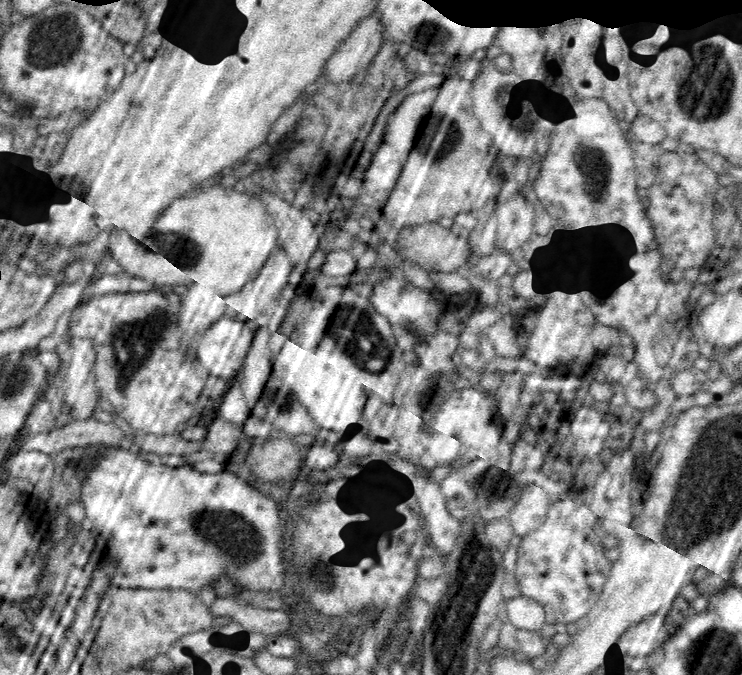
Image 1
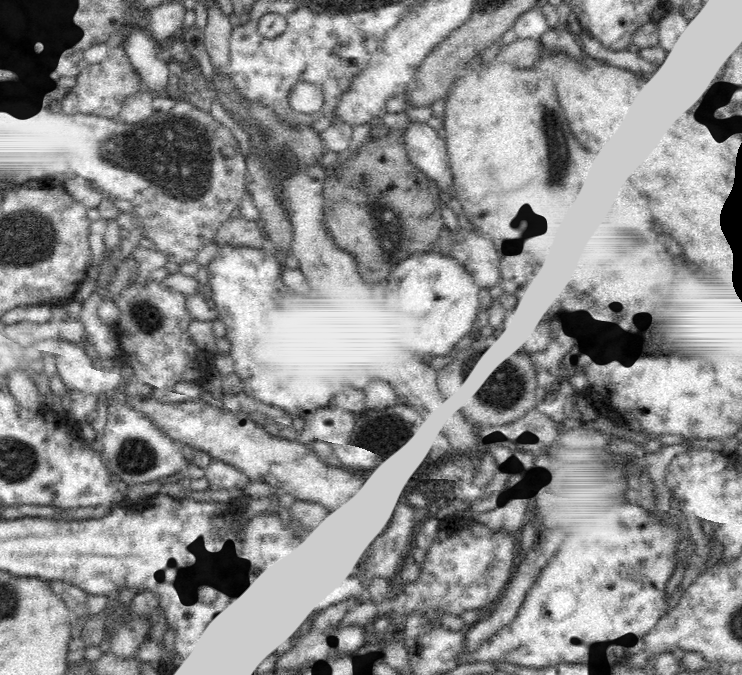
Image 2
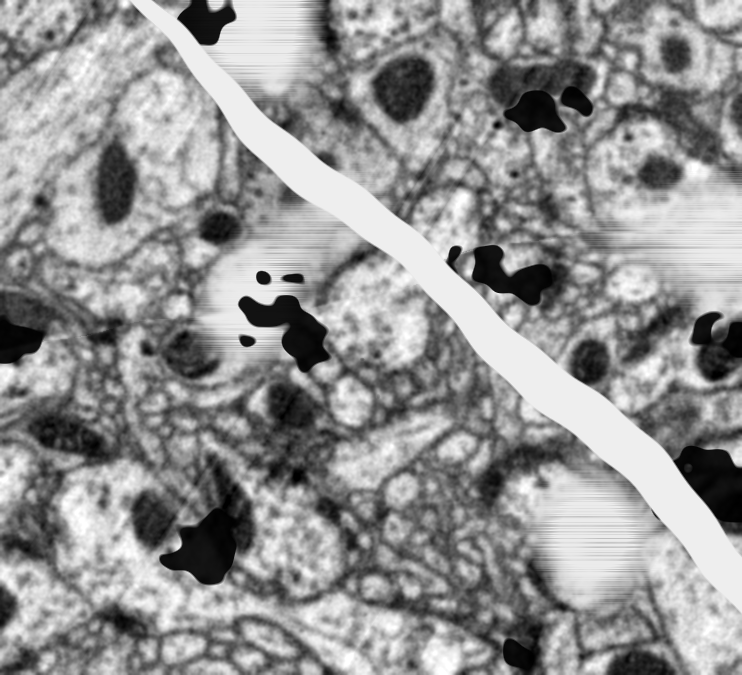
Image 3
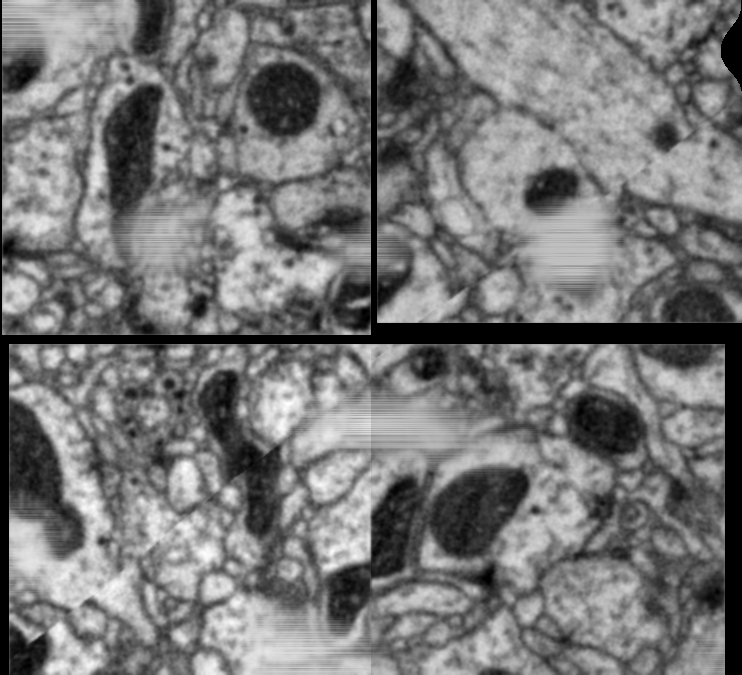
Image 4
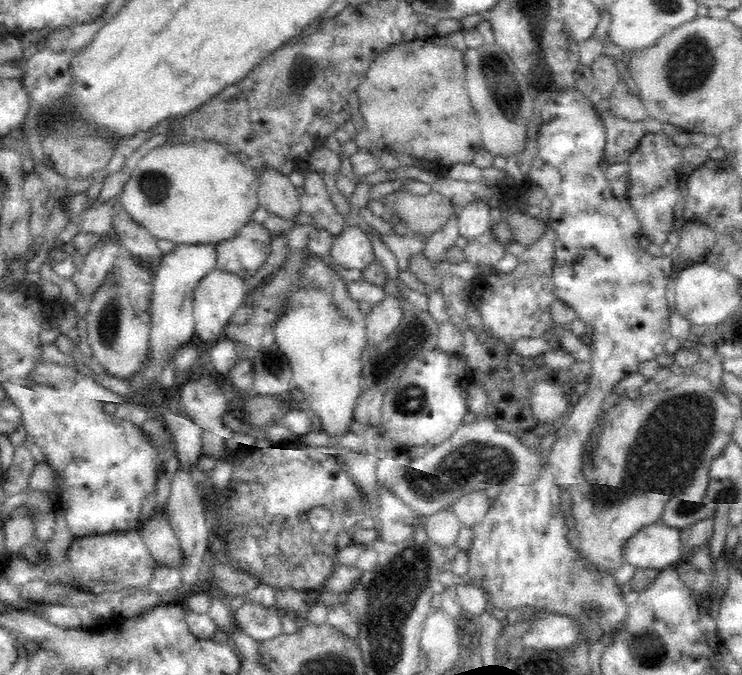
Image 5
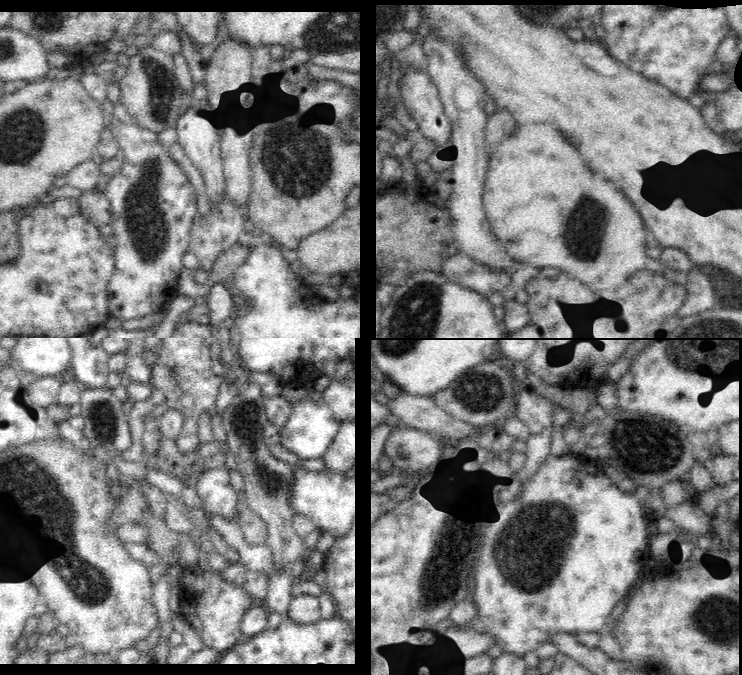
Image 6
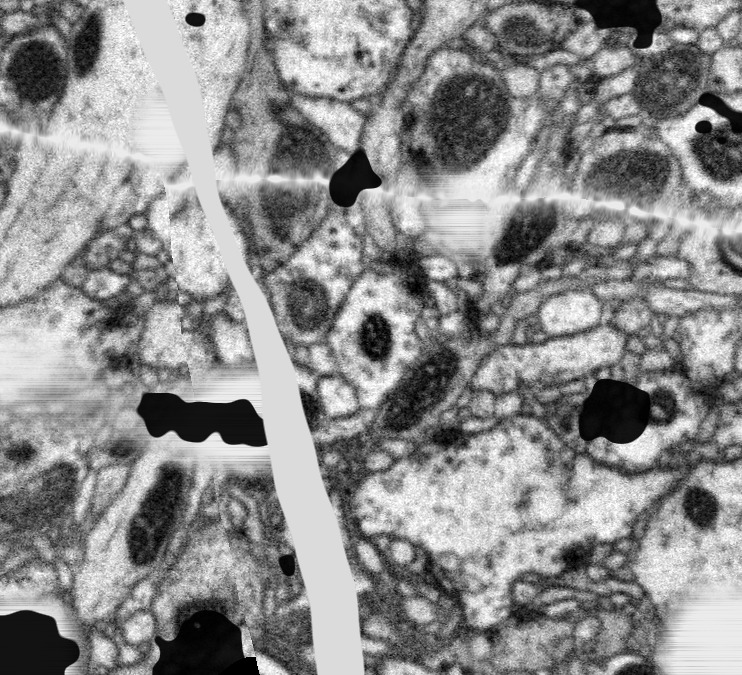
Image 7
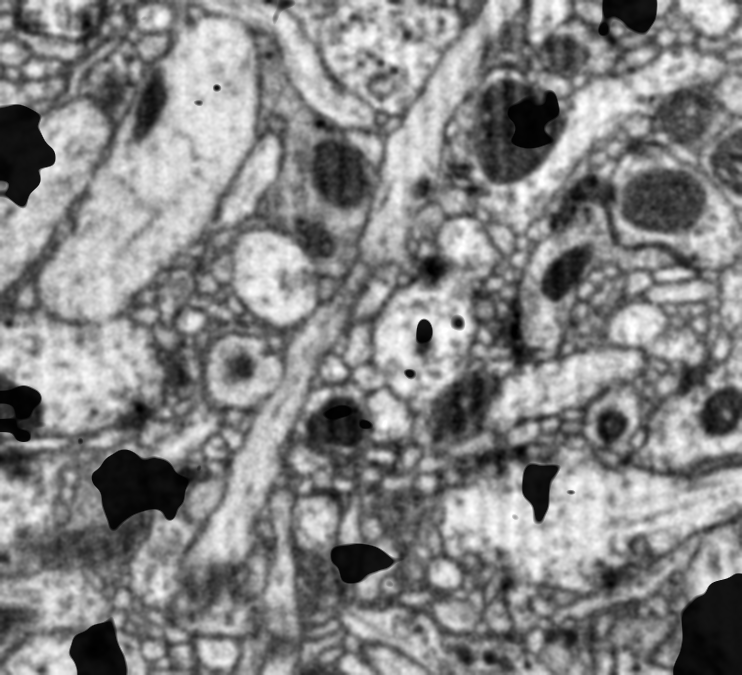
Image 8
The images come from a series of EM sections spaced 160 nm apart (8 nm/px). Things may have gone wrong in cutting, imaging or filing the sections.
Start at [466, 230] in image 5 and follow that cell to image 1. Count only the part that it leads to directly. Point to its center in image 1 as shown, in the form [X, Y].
[514, 221]

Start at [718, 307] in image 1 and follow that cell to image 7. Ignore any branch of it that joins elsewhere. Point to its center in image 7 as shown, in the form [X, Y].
[572, 312]

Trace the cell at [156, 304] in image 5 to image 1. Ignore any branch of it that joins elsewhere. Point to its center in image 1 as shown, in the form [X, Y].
[205, 303]

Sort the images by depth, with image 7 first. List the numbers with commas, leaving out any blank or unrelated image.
7, 8, 2, 3, 6, 4, 1, 5

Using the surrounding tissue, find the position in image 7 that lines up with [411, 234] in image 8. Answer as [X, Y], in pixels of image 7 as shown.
[355, 218]

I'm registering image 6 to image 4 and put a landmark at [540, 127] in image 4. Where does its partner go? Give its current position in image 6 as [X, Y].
[566, 159]

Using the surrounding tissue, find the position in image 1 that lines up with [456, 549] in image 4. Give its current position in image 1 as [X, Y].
[252, 585]

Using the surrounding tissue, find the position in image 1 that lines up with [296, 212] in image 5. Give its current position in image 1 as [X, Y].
[323, 261]

